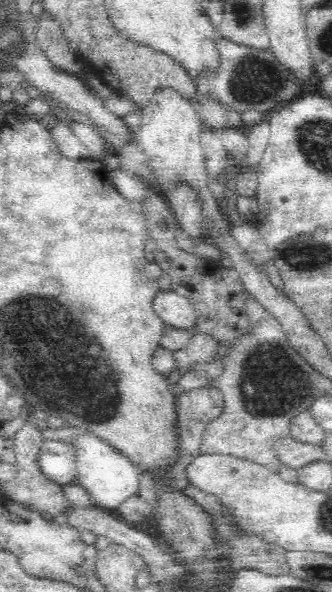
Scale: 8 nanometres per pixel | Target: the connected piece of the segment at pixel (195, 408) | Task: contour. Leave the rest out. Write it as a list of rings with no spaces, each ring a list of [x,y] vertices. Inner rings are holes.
[[[208,385],[204,389],[192,389],[192,391],[180,391],[176,397],[176,405],[178,405],[178,429],[182,433],[182,461],[178,461],[178,467],[174,469],[172,479],[186,487],[190,485],[188,479],[188,467],[192,465],[192,461],[200,455],[200,443],[202,443],[202,435],[206,433],[206,429],[210,427],[212,421],[218,421],[226,409],[226,401],[224,401],[224,393],[220,389],[216,389],[214,385]]]

